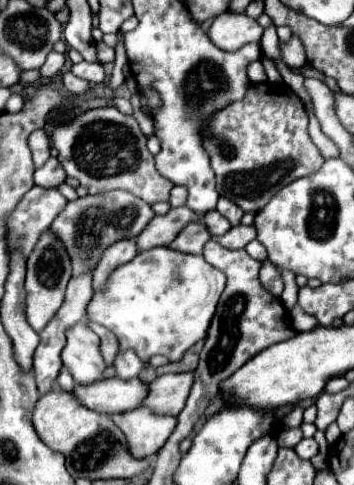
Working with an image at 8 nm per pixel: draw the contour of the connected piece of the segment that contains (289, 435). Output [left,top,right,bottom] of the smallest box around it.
[278,428,302,448]

